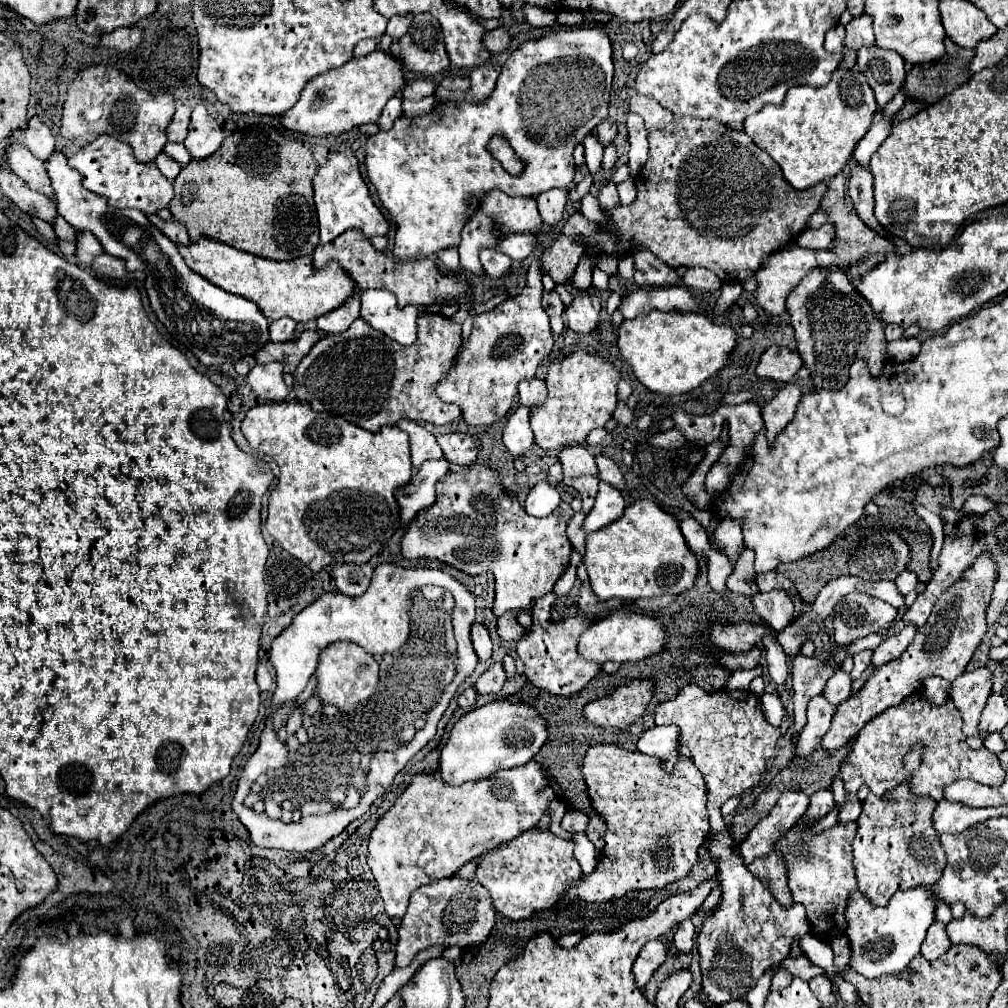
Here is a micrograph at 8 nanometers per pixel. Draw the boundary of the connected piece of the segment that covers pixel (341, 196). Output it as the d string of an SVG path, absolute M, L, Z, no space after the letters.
M353 151L335 153L327 159L325 165L319 167L317 175L313 177L313 193L315 193L321 243L331 243L335 237L345 233L347 229L361 229L367 237L387 235L389 221L383 217L379 207L373 203L369 189L361 177L359 161L353 155Z

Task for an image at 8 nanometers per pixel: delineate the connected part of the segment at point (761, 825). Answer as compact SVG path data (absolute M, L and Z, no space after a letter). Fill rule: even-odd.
M785 791L771 813L759 821L747 839L737 847L745 865L749 865L755 857L769 855L773 851L773 843L781 837L781 833L789 831L799 817L805 815L809 807L809 795L803 791Z

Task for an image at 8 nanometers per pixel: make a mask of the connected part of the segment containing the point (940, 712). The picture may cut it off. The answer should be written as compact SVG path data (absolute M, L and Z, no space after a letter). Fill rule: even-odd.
M919 689L913 695L905 697L897 707L889 707L881 715L873 717L855 737L849 757L841 763L839 777L845 783L847 793L857 793L861 785L867 785L877 797L885 797L897 785L907 783L917 797L931 797L933 801L943 799L943 789L957 779L973 779L981 785L999 787L1005 779L1005 771L995 753L987 749L971 749L965 743L961 731L961 713L953 707L953 701L947 699L941 707L933 707L925 699L925 691ZM931 731L937 731L931 741ZM917 745L923 747L921 765L915 771L907 771L903 765L905 755Z

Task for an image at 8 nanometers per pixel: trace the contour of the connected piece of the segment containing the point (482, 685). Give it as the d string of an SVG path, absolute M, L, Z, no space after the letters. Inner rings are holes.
M495 663L491 665L489 671L485 671L477 681L475 681L475 691L477 695L495 695L501 691L503 683L505 683L505 669L501 663Z

